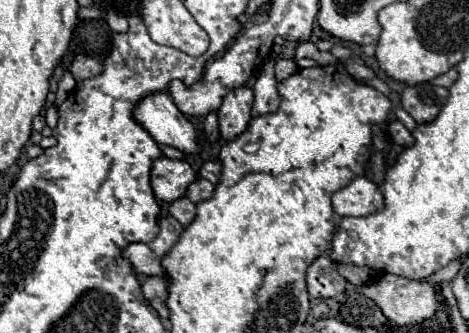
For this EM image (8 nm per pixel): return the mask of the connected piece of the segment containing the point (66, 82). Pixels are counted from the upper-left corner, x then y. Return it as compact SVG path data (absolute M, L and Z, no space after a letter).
M65 70L63 78L59 80L59 88L57 88L57 104L61 104L73 88L75 88L75 78L73 78L73 74L69 70Z

